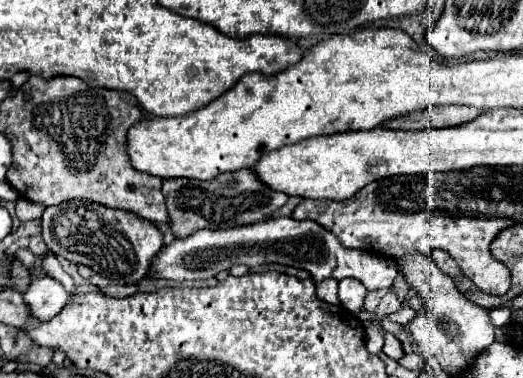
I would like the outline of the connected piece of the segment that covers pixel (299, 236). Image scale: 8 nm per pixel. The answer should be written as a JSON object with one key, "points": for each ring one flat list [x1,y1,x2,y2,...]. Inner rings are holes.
{"points":[[268,218,252,226,238,226,230,230,198,230,188,238,174,240,164,246,162,254,156,256,150,274,156,278,170,280,206,280,214,278,222,270,230,270,236,264,246,264,248,268,262,264,284,264,308,270,314,282,326,278,358,278,368,290,390,288,398,276,394,260,386,260,374,252,358,252,344,248,340,240,312,220,294,220,294,218]]}

